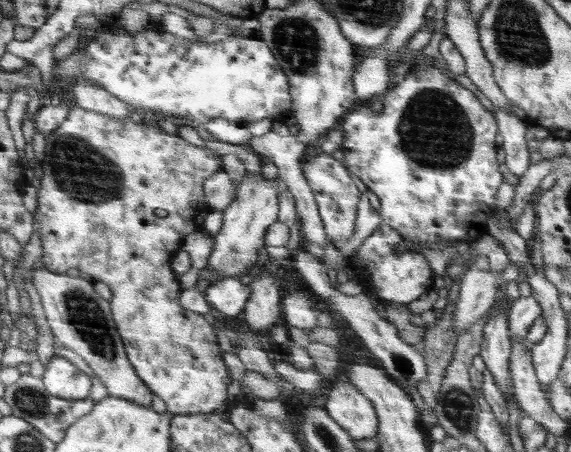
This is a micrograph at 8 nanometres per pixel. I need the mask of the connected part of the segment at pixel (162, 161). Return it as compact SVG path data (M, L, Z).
M76 105L69 109L67 118L45 137L45 141L46 148L44 160L41 163L42 179L40 179L39 189L40 207L34 216L35 228L38 228L40 232L40 243L44 248L37 266L43 266L52 273L62 274L66 273L68 269L79 269L79 271L88 273L93 281L103 281L109 285L113 292L113 297L109 300L111 315L124 344L127 358L138 377L166 403L166 409L170 413L182 415L212 413L213 410L226 403L228 385L232 383L232 379L224 365L222 351L219 349L215 334L216 326L208 324L201 314L196 314L180 306L180 292L183 290L180 289L178 275L171 268L171 255L181 250L186 236L202 230L204 220L212 213L210 205L206 205L206 201L204 201L203 186L206 180L212 178L216 172L220 172L222 159L214 151L210 151L210 148L196 147L189 141L182 139L178 134L164 132L161 126L138 124L131 117L124 119L110 117L108 114L82 109Z

